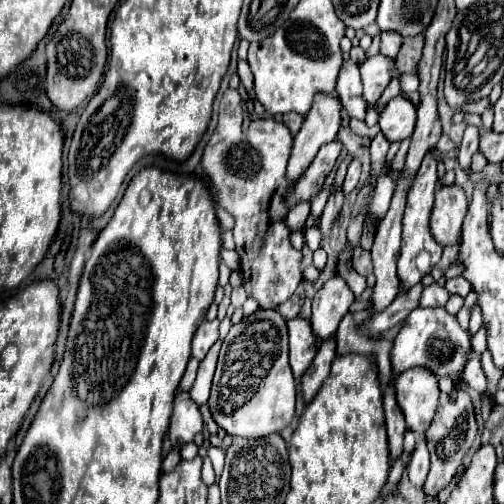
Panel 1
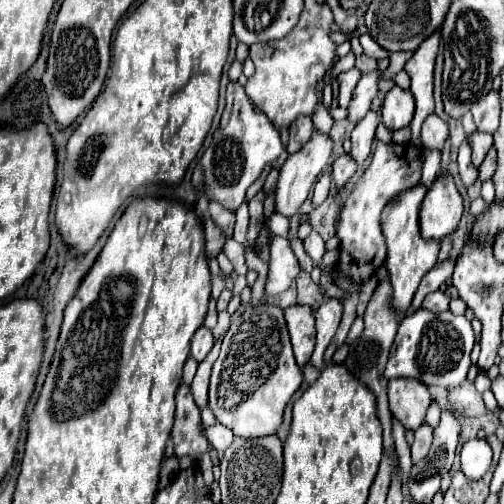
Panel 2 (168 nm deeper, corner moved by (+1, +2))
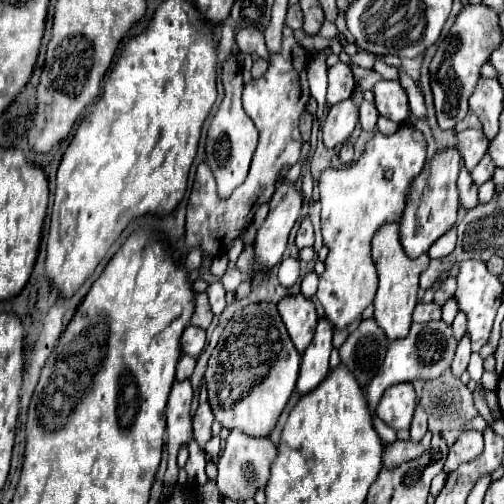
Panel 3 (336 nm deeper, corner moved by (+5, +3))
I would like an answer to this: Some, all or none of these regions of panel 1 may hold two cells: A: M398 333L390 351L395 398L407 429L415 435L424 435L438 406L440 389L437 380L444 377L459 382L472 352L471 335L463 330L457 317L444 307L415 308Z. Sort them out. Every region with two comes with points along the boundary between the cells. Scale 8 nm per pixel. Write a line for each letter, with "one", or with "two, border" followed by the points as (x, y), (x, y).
A: two, border (394, 377), (406, 369), (419, 366), (425, 368), (437, 378)

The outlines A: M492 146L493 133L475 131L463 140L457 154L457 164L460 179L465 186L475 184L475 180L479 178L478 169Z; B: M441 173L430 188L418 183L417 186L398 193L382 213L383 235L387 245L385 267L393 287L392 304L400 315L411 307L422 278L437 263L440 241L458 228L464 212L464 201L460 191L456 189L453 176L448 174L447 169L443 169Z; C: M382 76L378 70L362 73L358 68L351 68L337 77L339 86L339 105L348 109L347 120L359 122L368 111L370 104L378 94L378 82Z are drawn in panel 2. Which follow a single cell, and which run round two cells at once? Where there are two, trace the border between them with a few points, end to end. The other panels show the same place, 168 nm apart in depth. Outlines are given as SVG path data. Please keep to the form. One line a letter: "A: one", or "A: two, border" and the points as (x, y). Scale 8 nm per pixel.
A: two, border (468, 136), (471, 149), (470, 161), (477, 170)
B: two, border (429, 188), (419, 207), (419, 232), (425, 239), (432, 238), (439, 241)
C: two, border (363, 73), (355, 85), (348, 108)

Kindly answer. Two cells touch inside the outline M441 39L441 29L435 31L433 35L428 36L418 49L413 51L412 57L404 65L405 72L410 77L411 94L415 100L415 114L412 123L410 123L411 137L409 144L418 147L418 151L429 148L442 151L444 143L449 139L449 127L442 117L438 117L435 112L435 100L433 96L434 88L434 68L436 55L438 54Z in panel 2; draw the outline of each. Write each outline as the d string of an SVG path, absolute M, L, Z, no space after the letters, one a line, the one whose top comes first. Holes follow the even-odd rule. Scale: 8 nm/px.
M441 29L428 36L418 49L413 51L412 57L404 65L405 72L410 77L411 94L415 100L415 114L410 123L411 137L409 144L418 147L418 151L423 150L421 140L422 123L434 114L435 100L433 96L434 88L434 68L436 55L438 54L441 39Z
M430 114L422 123L421 140L423 149L429 148L442 151L444 143L449 139L449 127L442 117Z

